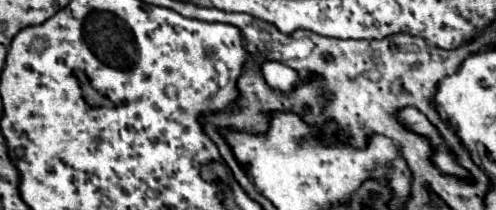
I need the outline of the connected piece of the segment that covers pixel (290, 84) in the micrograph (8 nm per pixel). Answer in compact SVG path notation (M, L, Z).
M264 62L262 64L262 74L264 74L268 86L272 86L274 90L288 92L288 90L296 88L298 82L300 82L298 74L292 68L284 66L282 62Z

